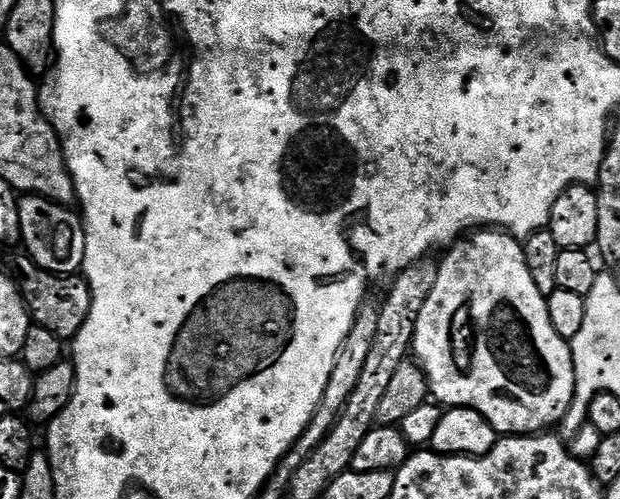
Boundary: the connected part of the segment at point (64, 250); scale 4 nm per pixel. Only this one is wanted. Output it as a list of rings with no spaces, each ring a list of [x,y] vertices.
[[[26,194],[19,201],[19,224],[24,253],[39,268],[52,274],[76,274],[85,255],[85,224],[76,209],[37,194]]]

